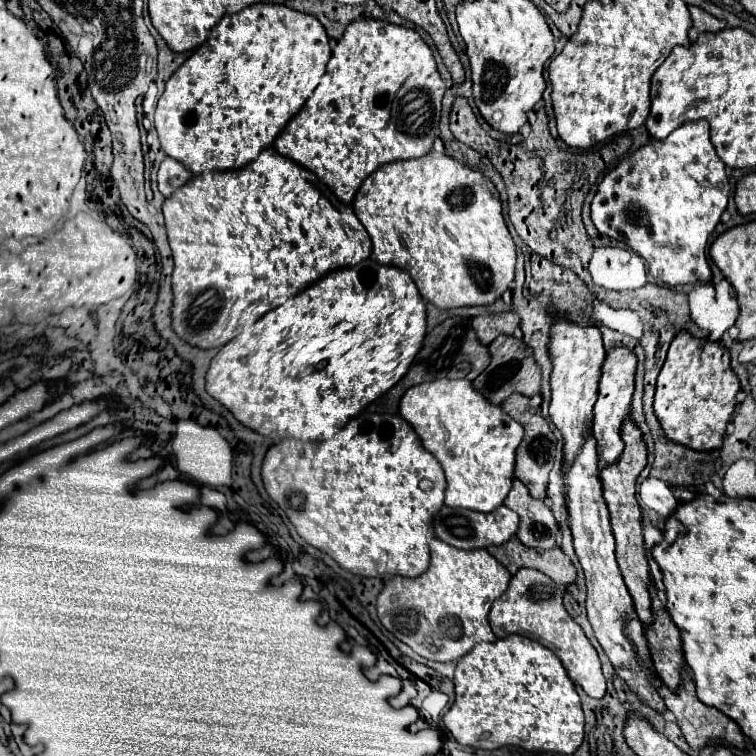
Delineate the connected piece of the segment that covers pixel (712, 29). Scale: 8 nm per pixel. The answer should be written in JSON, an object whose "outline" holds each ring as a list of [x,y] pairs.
{"outline":[[[688,7],[688,9],[692,13],[692,29],[690,29],[690,41],[692,43],[696,41],[696,37],[700,33],[718,33],[718,31],[726,29],[726,21],[712,17],[704,9],[700,9],[700,7]]]}

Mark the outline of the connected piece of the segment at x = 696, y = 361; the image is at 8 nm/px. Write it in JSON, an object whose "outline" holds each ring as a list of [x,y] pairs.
{"outline":[[[682,331],[668,347],[658,375],[654,413],[668,439],[694,451],[712,451],[722,445],[726,427],[736,409],[740,381],[730,369],[730,355],[720,343],[696,339]]]}

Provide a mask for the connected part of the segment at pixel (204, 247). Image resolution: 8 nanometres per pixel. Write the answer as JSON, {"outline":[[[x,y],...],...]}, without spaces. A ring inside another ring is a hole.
{"outline":[[[272,147],[242,169],[192,177],[164,201],[162,213],[174,259],[172,331],[196,349],[226,345],[242,329],[254,325],[270,309],[296,297],[326,273],[358,265],[372,253],[372,241],[363,225],[360,230],[348,227],[332,203],[312,185],[310,173],[280,157]]]}

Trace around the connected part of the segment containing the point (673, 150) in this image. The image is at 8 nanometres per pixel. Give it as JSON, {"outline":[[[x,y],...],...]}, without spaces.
{"outline":[[[686,121],[664,141],[650,139],[648,145],[636,149],[622,159],[598,185],[598,191],[590,205],[590,215],[596,229],[610,239],[626,243],[648,265],[654,279],[666,285],[686,285],[698,281],[710,281],[712,271],[706,257],[706,245],[710,233],[720,223],[720,215],[728,205],[730,183],[726,165],[718,159],[714,145],[710,143],[710,127],[706,121]]]}

